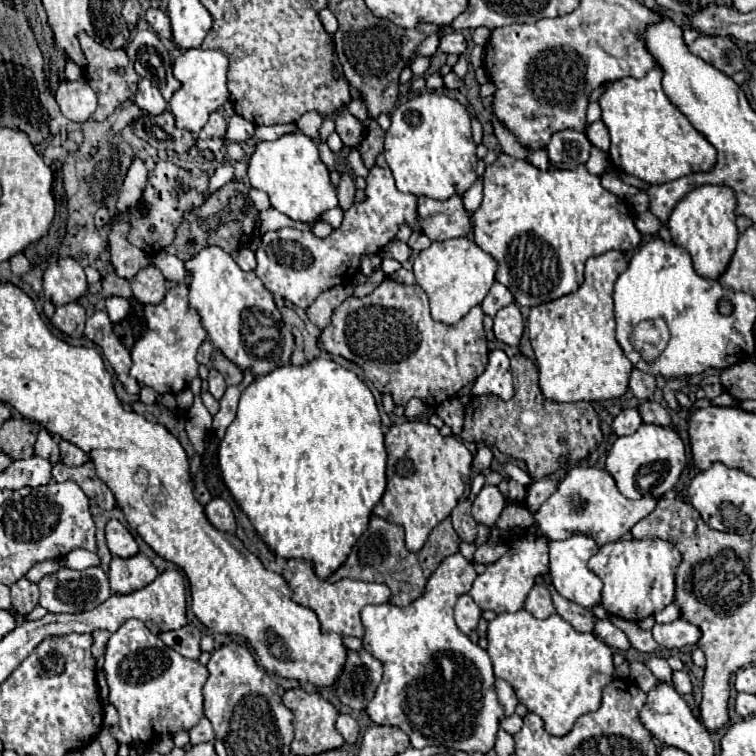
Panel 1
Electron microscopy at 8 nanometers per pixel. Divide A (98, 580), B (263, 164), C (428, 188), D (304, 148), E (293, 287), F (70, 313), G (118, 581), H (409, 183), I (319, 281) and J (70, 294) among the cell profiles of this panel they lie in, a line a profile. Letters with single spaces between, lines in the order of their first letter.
A
B D
C H
E I
F
G
J

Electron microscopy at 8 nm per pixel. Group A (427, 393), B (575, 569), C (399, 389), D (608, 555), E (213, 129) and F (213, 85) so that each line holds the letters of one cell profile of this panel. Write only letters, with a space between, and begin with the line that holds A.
A C
B
D
E
F

